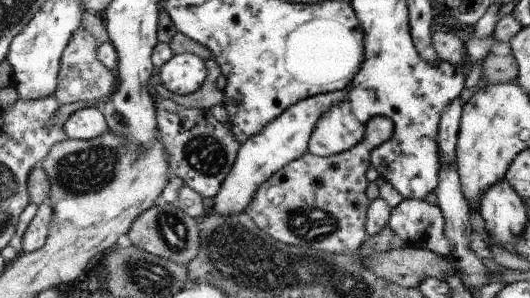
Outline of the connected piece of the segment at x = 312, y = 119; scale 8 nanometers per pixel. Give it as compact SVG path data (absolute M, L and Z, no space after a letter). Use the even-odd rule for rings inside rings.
M348 89L332 93L318 94L314 97L303 99L290 109L279 115L266 129L260 131L254 138L248 139L240 146L238 157L231 173L223 182L222 189L213 198L214 205L208 214L212 215L240 215L252 205L260 186L267 182L272 175L279 173L288 163L300 159L308 152L311 135L319 120L340 101L344 101L348 95Z

